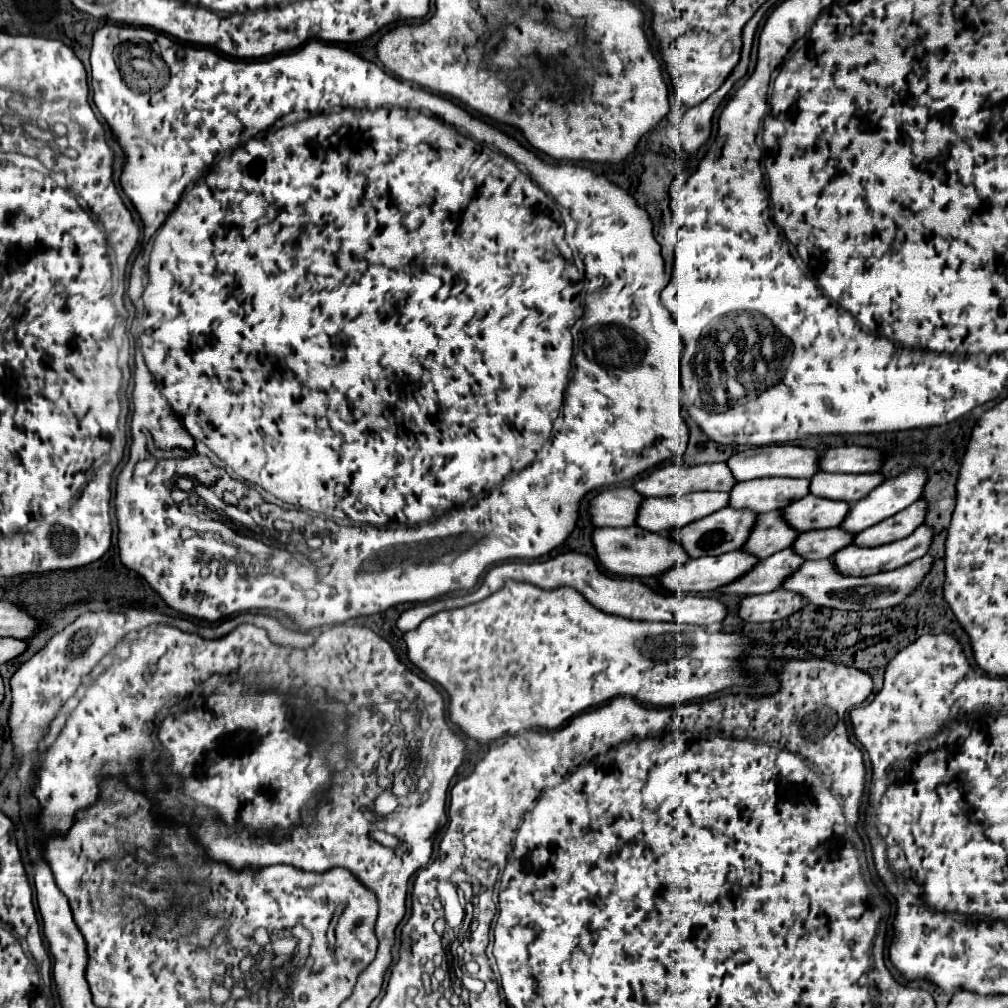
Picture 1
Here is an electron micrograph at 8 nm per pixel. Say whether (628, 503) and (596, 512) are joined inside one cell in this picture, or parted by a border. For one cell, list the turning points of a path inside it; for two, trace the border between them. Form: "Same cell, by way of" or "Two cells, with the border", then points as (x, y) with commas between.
Same cell, by way of (612, 508)

